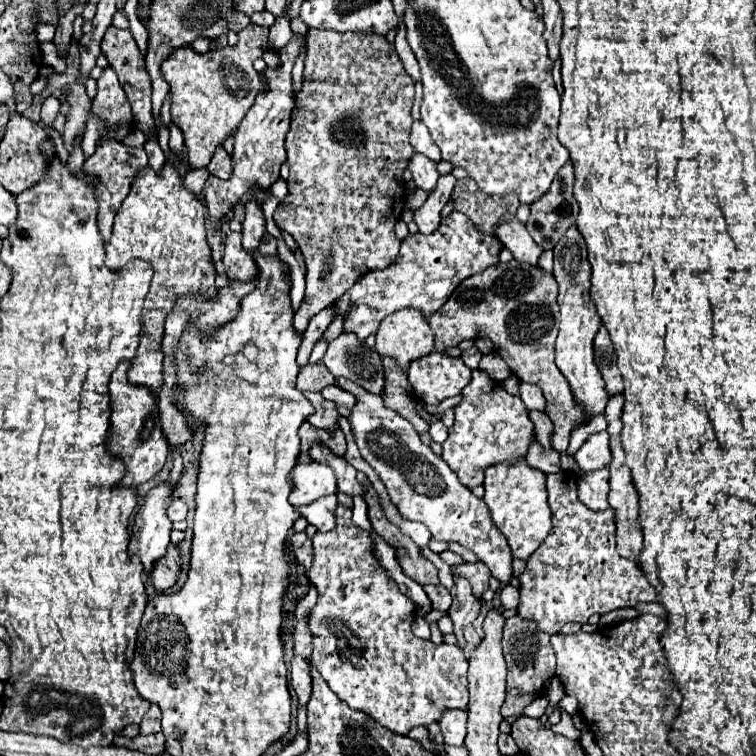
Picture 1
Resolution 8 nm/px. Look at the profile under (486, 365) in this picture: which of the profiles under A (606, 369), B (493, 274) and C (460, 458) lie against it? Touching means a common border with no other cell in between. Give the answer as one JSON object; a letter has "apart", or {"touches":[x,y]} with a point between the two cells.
{"A":"apart","B":{"touches":[503,360]},"C":{"touches":[489,375]}}

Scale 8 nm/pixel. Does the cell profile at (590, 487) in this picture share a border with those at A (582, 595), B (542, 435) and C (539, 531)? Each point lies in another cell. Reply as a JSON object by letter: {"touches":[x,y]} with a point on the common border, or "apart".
{"A":{"touches":[583,502]},"B":"apart","C":"apart"}

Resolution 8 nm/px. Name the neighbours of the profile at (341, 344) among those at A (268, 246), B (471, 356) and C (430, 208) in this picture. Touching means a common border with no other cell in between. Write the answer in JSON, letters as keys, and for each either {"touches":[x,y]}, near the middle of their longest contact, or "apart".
{"A":"apart","B":"apart","C":"apart"}

